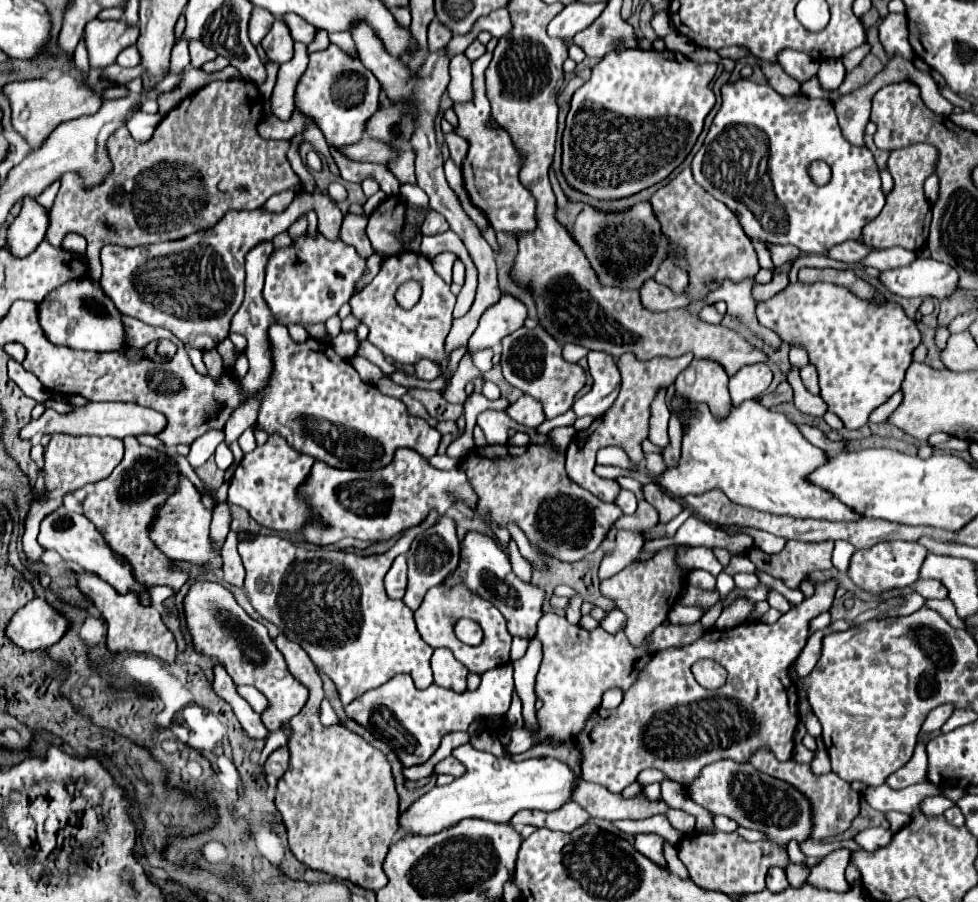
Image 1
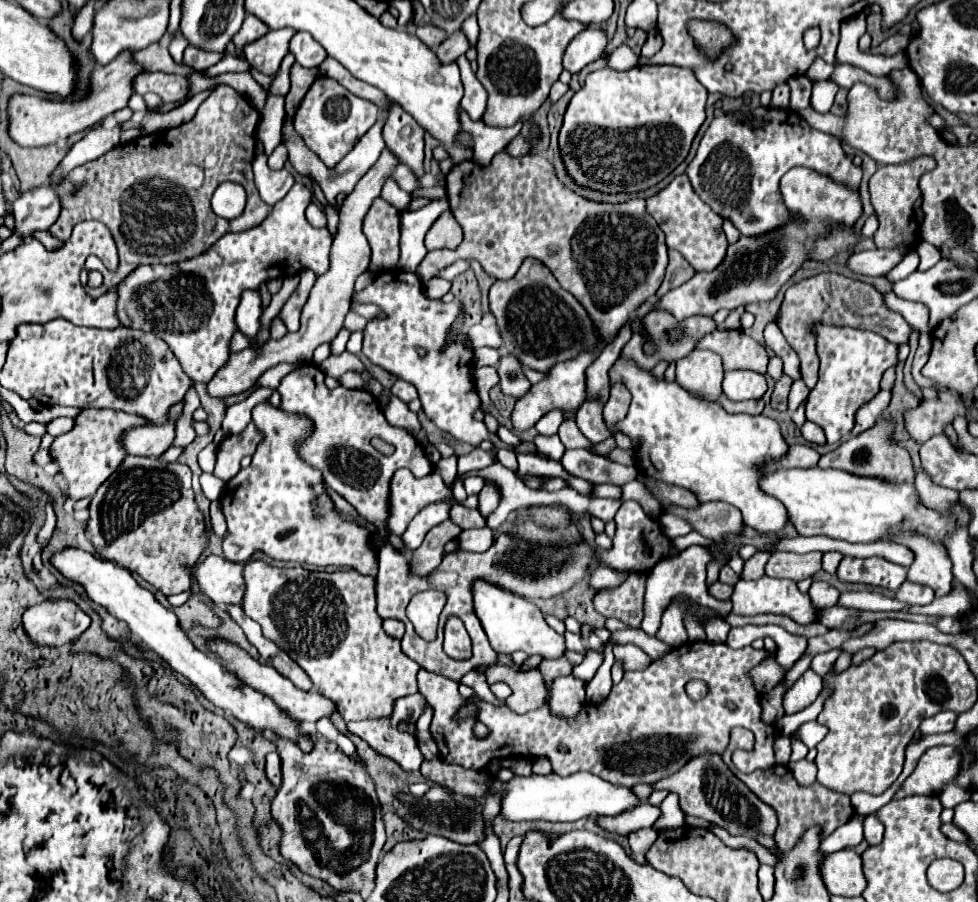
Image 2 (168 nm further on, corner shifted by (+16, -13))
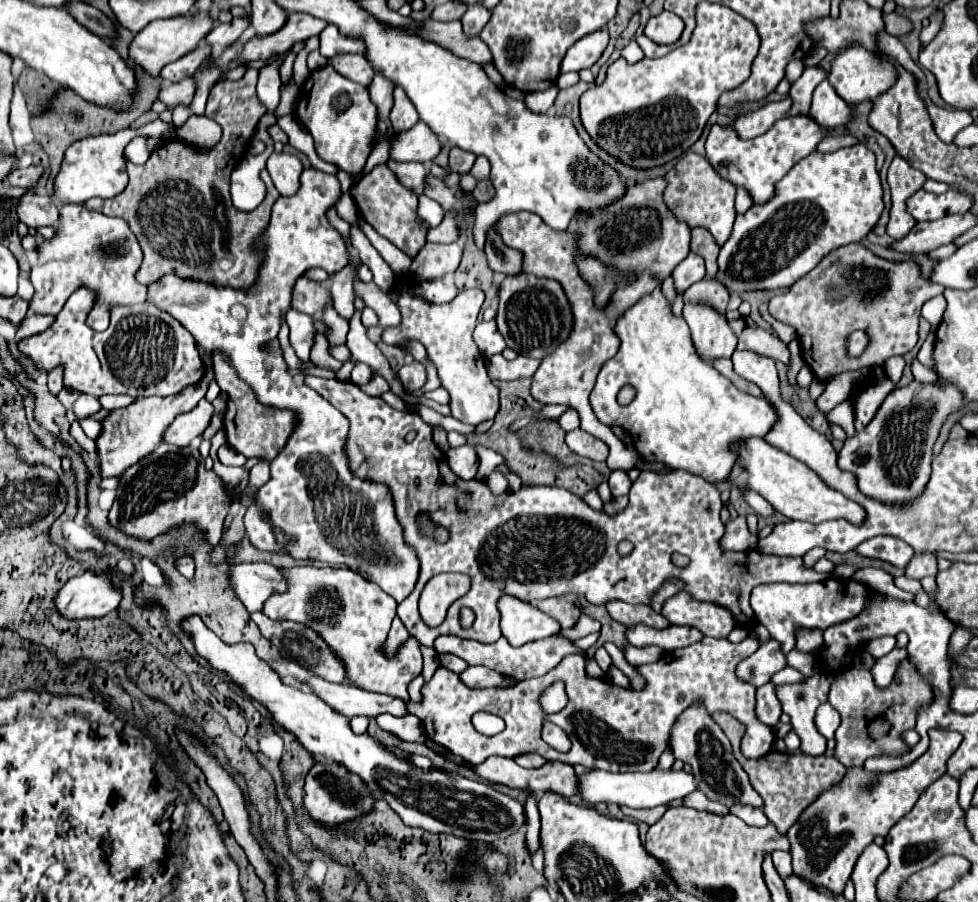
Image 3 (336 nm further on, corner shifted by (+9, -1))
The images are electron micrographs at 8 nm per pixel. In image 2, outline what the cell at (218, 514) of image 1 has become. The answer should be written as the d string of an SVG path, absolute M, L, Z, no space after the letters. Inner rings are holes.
M220 500L210 502L210 522L212 522L212 530L214 530L218 536L224 536L224 534L226 534L226 518L224 518L224 514L222 514Z

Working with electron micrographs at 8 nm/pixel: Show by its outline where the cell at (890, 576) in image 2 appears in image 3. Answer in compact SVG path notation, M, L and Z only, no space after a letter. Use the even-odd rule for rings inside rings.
M875 536L875 538L859 544L859 548L855 548L855 552L861 556L867 556L867 558L889 562L897 568L905 568L909 564L909 560L913 558L913 548L893 536Z

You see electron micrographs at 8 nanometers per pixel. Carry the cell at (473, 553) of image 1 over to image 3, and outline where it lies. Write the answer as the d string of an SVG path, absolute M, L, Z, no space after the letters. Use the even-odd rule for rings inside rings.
M511 594L499 598L501 612L501 634L509 644L519 646L539 638L549 638L561 630L559 622L533 608L531 602L523 602Z

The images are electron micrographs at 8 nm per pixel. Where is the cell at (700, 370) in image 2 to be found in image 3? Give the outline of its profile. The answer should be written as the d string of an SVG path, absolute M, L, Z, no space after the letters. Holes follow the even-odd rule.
M685 304L683 318L691 330L691 342L695 352L713 362L717 358L729 358L735 352L735 334L727 326L725 316L717 314L709 306Z

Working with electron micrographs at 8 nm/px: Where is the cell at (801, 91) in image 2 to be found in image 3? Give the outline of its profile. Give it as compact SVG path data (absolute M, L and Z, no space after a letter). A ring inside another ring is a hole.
M823 80L813 92L809 116L821 126L835 128L835 126L843 126L849 120L851 110L847 102L837 96L833 86L827 80Z

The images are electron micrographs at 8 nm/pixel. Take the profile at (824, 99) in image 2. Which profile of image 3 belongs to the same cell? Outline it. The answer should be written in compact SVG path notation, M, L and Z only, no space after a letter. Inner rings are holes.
M853 46L853 48L847 48L845 52L841 52L833 60L831 72L829 72L829 82L845 102L863 102L863 100L873 100L875 96L883 94L895 82L895 70L889 62L881 60L879 56L867 52L861 46Z

